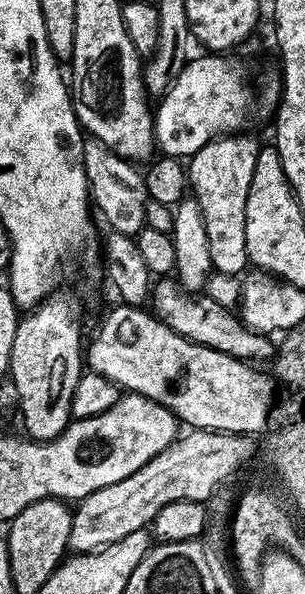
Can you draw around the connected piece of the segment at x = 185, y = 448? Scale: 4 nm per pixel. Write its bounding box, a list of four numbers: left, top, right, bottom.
[69,428,255,553]

